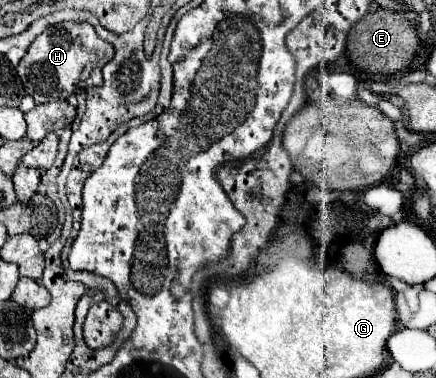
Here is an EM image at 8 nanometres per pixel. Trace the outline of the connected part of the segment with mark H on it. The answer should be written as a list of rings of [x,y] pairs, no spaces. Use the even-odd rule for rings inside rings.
[[[60,23],[48,27],[30,45],[28,53],[18,65],[18,75],[26,93],[36,103],[48,103],[54,99],[68,99],[72,93],[86,87],[102,85],[102,67],[114,57],[110,43],[102,41],[90,23]]]

